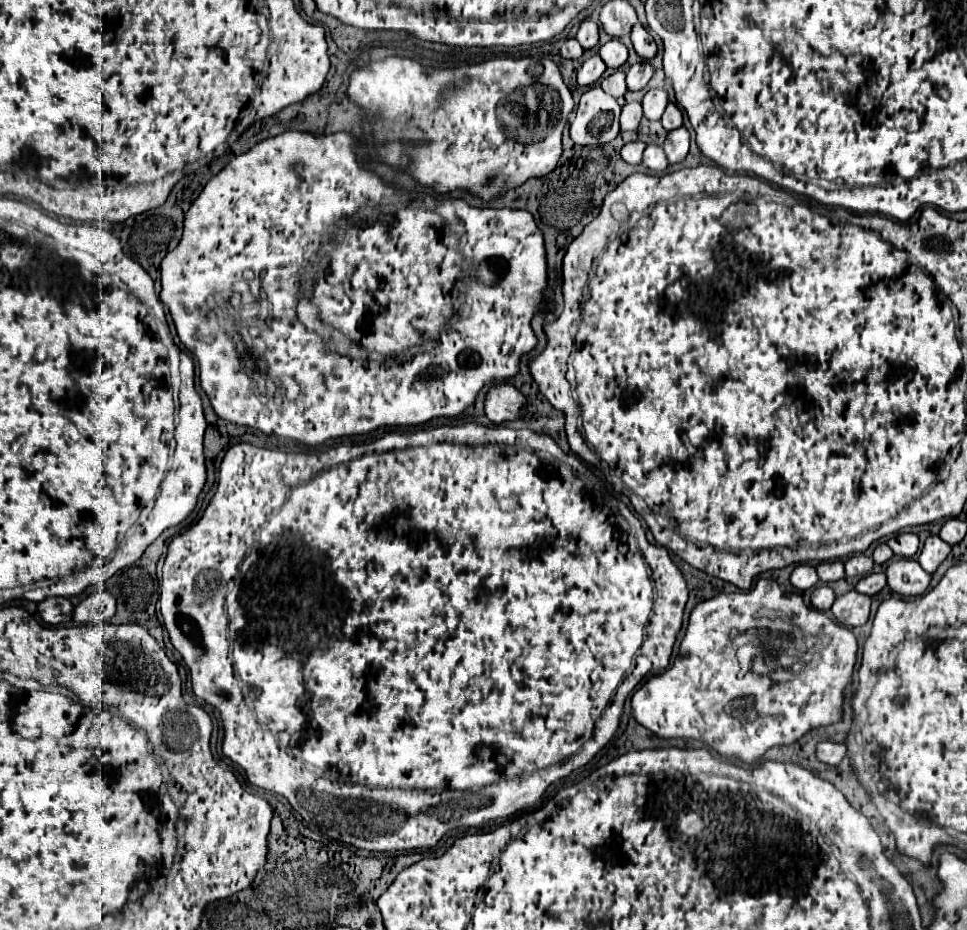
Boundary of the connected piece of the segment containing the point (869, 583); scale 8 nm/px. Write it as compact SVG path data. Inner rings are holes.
M871 573L871 575L863 577L863 579L855 585L855 589L857 589L859 593L865 593L865 595L875 595L875 593L879 593L883 587L885 587L885 573Z

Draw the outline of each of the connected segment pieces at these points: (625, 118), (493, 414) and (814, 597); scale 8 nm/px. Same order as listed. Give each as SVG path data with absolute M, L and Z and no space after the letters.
M637 101L627 103L621 109L621 131L635 131L639 121L641 121L643 113L641 113L641 105Z
M499 383L489 389L485 399L485 415L491 423L499 425L505 421L519 419L525 409L525 397L509 383Z
M819 585L819 587L815 587L813 593L811 593L811 605L813 605L815 609L819 609L819 611L831 609L833 601L835 601L835 593L833 593L833 589L831 589L829 585Z

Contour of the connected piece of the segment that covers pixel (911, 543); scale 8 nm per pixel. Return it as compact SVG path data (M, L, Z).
M897 533L887 541L887 545L899 557L913 557L919 549L919 537L915 533Z

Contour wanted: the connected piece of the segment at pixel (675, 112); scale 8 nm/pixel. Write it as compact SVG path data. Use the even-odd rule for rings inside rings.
M669 103L667 109L665 109L665 113L663 113L663 117L661 117L661 123L663 123L663 127L667 131L677 129L677 127L683 125L683 115L681 115L681 111L673 103Z

